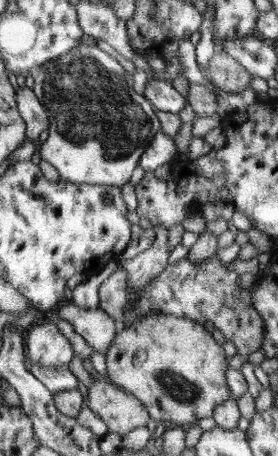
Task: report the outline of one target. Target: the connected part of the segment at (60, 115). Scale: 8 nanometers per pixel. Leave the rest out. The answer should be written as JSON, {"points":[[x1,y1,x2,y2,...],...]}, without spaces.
{"points":[[80,45,66,56,48,61,33,72,35,77,33,92,49,112,50,135,44,143,38,144,40,159,48,161,59,173,62,180,73,184,90,184,124,187,132,177,140,155,152,144,152,137,160,132,160,123,156,115,146,115,140,103,134,103,132,93,132,75,124,67,102,51,102,46]]}

